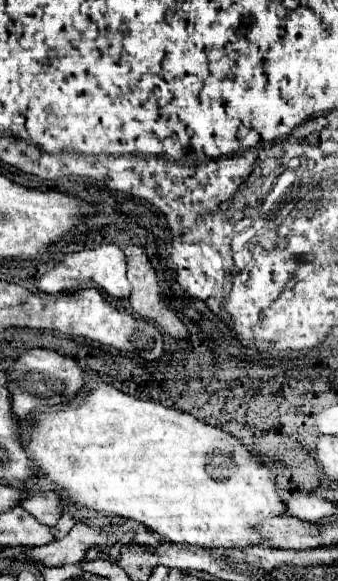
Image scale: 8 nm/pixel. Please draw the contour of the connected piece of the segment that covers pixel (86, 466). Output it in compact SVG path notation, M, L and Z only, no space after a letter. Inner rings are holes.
M100 385L98 389L94 389L90 395L84 395L84 397L78 397L74 399L72 403L66 403L66 405L58 405L54 407L50 413L46 415L38 415L34 419L36 423L32 425L32 431L30 435L24 435L22 437L22 443L24 443L24 449L28 453L28 457L32 459L34 467L38 469L38 473L44 473L52 483L60 485L62 487L62 493L64 493L64 505L68 503L74 503L78 507L88 507L92 511L100 511L100 513L110 513L110 515L120 515L124 519L134 519L134 521L140 521L142 525L146 525L150 531L162 535L164 539L168 541L174 541L174 543L190 543L190 545L202 545L202 547L240 547L240 549L246 549L246 547L252 547L252 545L258 545L262 543L262 533L258 531L258 525L268 519L268 517L282 517L286 515L286 505L282 501L282 497L278 495L278 485L276 485L276 475L268 469L266 463L258 461L256 455L252 455L248 451L248 447L236 439L234 435L218 429L218 427L212 427L208 425L206 421L202 419L196 419L194 415L190 413L184 413L180 409L172 409L172 407L164 407L160 403L154 403L154 401L142 401L142 399L136 399L132 395L126 395L122 391L118 391L116 387L112 385Z

